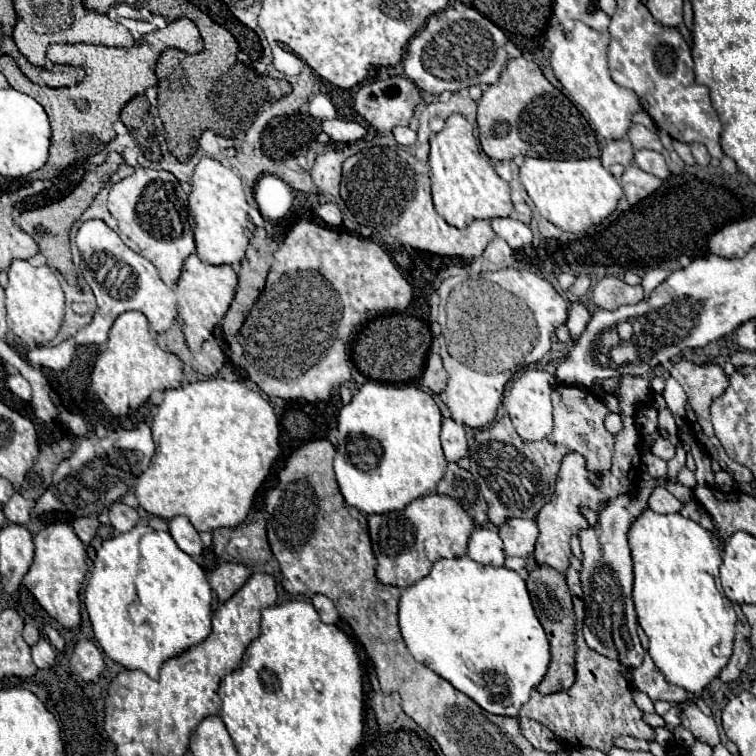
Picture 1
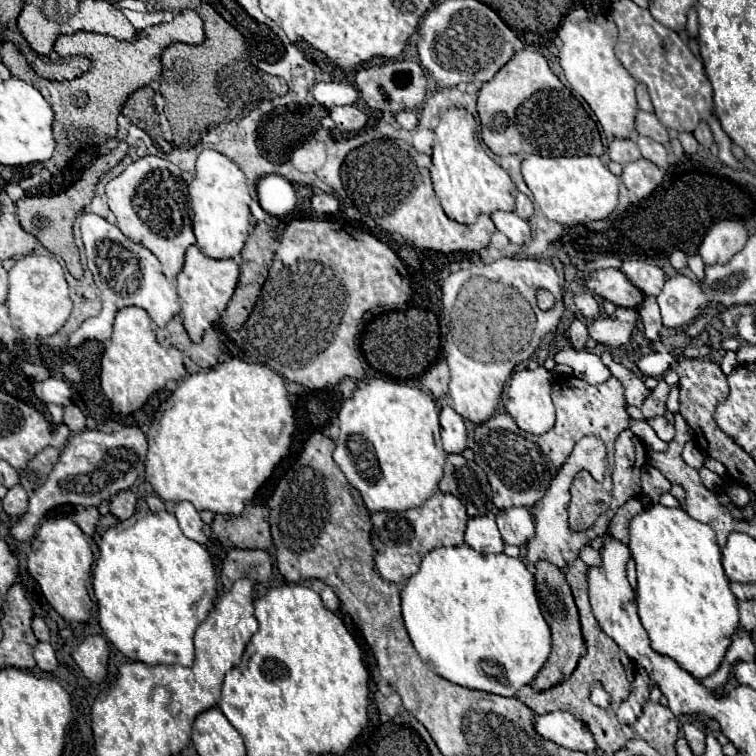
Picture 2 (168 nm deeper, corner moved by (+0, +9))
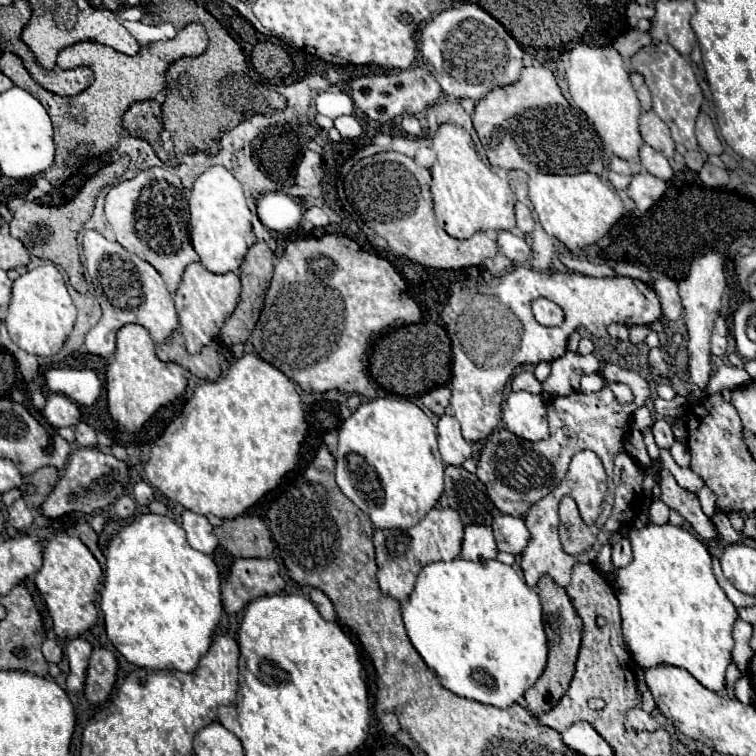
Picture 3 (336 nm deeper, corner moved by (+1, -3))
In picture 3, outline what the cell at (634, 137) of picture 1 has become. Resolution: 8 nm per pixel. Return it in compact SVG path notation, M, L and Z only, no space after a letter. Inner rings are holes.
M644 112L640 116L640 134L642 140L654 150L662 152L668 158L674 156L674 140L670 138L670 130L654 112Z

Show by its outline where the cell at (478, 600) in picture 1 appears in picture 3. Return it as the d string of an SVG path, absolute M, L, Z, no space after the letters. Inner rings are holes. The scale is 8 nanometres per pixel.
M450 560L450 562L432 562L426 568L422 568L422 572L418 574L414 592L410 594L410 598L402 604L402 618L404 618L404 626L408 632L408 638L412 642L412 646L416 648L416 652L422 656L422 660L426 662L426 666L438 676L440 684L444 688L448 688L450 692L454 692L456 696L462 698L470 698L482 704L490 704L496 708L508 708L514 702L518 702L524 692L542 676L544 668L546 668L546 658L548 658L548 642L546 642L546 634L544 634L544 624L542 624L542 606L540 606L540 598L538 594L524 582L524 576L520 572L516 572L512 566L506 566L498 560L482 560L482 562L470 562L470 560Z

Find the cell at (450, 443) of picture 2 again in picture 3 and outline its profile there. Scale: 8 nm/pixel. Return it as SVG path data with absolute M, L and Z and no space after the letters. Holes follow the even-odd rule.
M444 414L438 420L438 448L442 460L452 466L460 466L466 458L470 458L472 446L462 438L460 424L458 420L454 420L454 416Z

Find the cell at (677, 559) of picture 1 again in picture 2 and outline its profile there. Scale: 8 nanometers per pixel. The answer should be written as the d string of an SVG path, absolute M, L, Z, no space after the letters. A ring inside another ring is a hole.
M653 504L631 520L629 548L637 568L639 618L651 638L651 648L679 662L679 666L693 674L697 680L711 676L721 666L731 644L731 634L739 624L737 598L729 590L715 532L707 524L693 520L681 508L665 508L661 504Z

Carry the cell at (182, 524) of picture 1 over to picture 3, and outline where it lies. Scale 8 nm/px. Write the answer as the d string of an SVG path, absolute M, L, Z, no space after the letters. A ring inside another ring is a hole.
M184 510L182 512L182 520L180 520L182 528L186 530L186 538L188 538L188 544L194 548L194 550L200 550L204 554L212 554L218 546L218 538L214 534L214 528L210 526L210 522L200 516L200 514L194 514L190 510Z

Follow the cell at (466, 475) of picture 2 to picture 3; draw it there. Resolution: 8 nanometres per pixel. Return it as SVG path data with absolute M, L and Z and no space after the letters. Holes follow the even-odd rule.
M446 466L440 506L456 510L464 524L490 526L494 518L494 504L486 494L486 486L462 466Z

